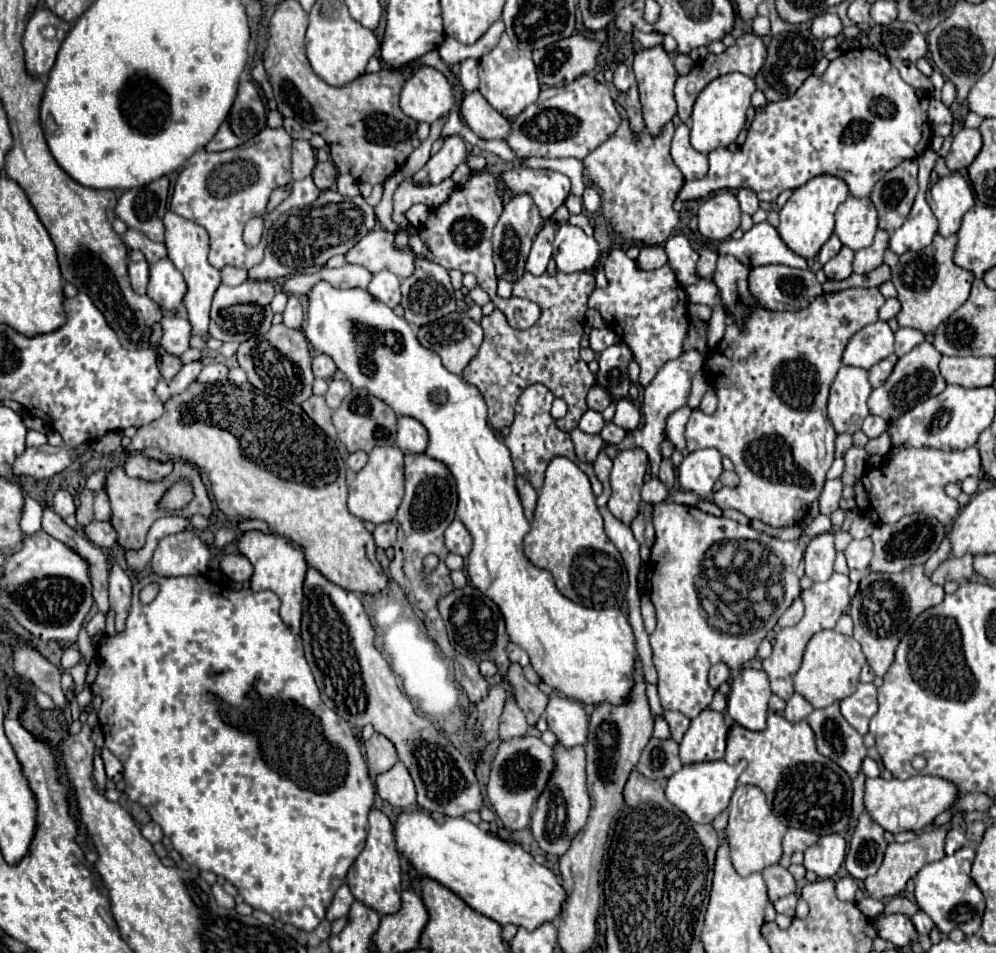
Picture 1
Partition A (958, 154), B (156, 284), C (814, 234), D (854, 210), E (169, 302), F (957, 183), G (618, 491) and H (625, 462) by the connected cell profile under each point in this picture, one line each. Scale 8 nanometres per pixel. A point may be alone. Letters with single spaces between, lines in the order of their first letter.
A
B E
C
D
F
G H

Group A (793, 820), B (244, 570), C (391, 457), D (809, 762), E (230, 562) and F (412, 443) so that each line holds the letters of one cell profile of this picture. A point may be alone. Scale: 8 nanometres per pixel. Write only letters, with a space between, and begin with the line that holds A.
A D
B E
C
F

